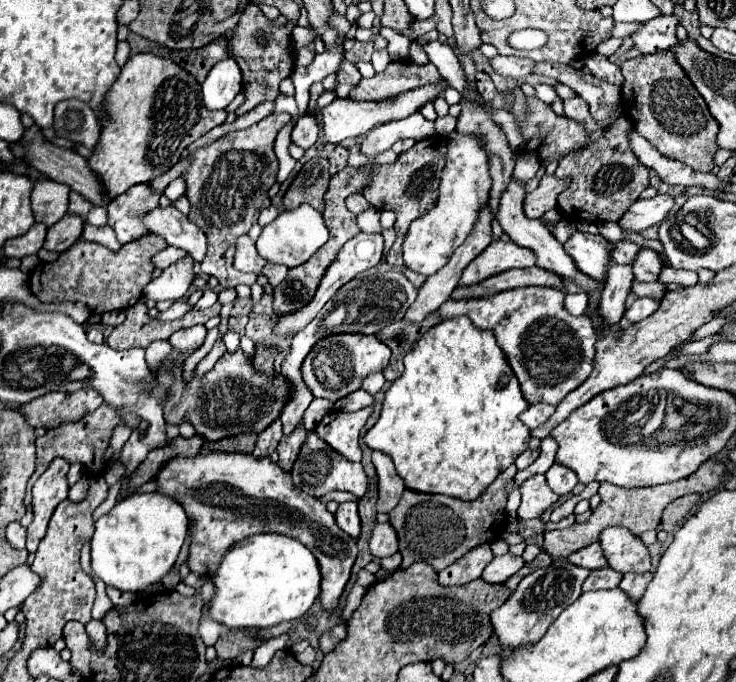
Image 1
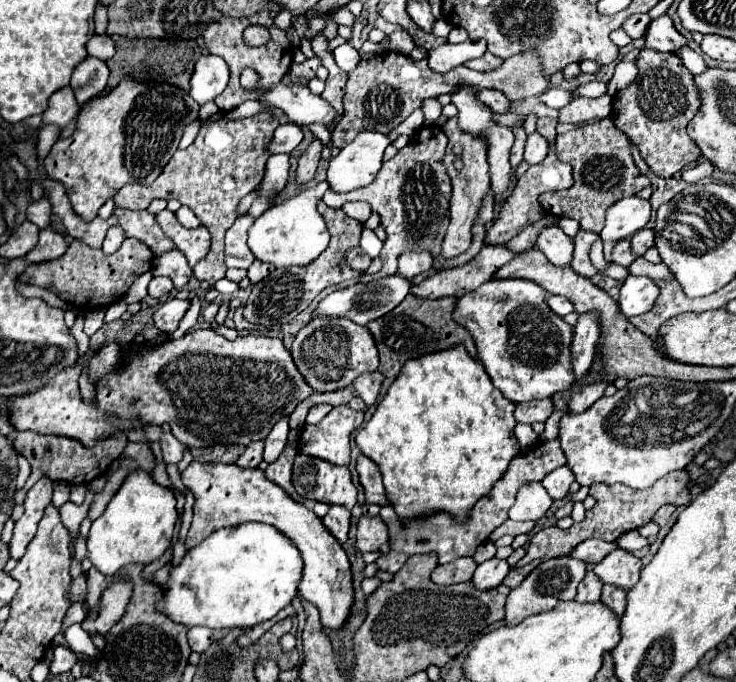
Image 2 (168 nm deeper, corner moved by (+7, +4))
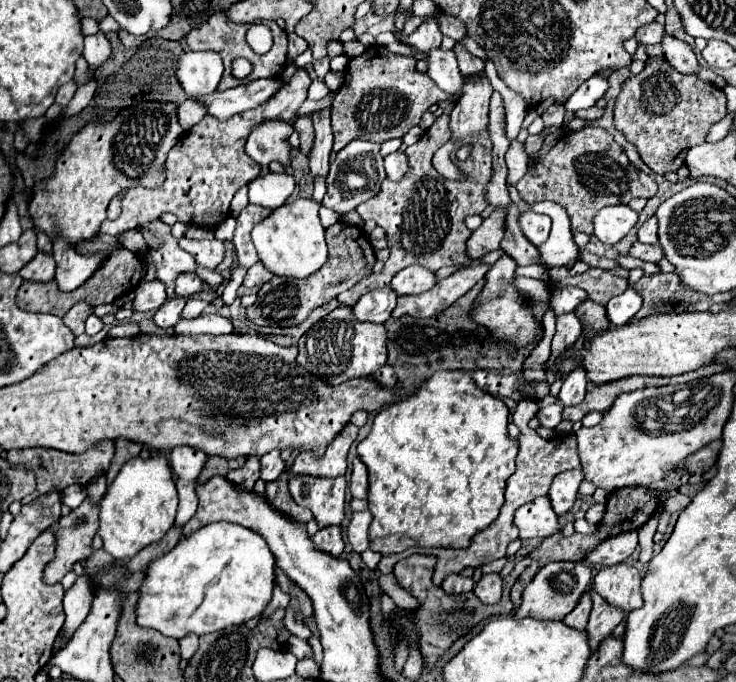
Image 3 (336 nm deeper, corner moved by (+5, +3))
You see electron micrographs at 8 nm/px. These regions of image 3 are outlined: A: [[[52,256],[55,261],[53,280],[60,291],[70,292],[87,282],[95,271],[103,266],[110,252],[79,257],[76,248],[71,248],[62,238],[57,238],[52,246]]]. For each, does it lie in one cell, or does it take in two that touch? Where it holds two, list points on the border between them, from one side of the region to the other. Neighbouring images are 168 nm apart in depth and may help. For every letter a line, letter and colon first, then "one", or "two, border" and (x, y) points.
A: one

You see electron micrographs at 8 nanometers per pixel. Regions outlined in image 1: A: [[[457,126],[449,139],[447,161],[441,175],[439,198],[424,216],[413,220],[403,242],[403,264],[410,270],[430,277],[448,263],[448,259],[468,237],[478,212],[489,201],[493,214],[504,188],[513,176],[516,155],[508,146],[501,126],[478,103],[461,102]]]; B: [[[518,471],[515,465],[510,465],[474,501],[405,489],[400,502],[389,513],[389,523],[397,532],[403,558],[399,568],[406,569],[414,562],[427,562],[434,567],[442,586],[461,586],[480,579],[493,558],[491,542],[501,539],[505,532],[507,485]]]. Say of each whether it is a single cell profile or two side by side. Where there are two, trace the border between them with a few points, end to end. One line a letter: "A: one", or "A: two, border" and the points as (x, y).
A: two, border (454, 131), (476, 136), (481, 141), (491, 180), (489, 200)
B: two, border (490, 543), (481, 543), (468, 551), (460, 559), (453, 561), (437, 572)

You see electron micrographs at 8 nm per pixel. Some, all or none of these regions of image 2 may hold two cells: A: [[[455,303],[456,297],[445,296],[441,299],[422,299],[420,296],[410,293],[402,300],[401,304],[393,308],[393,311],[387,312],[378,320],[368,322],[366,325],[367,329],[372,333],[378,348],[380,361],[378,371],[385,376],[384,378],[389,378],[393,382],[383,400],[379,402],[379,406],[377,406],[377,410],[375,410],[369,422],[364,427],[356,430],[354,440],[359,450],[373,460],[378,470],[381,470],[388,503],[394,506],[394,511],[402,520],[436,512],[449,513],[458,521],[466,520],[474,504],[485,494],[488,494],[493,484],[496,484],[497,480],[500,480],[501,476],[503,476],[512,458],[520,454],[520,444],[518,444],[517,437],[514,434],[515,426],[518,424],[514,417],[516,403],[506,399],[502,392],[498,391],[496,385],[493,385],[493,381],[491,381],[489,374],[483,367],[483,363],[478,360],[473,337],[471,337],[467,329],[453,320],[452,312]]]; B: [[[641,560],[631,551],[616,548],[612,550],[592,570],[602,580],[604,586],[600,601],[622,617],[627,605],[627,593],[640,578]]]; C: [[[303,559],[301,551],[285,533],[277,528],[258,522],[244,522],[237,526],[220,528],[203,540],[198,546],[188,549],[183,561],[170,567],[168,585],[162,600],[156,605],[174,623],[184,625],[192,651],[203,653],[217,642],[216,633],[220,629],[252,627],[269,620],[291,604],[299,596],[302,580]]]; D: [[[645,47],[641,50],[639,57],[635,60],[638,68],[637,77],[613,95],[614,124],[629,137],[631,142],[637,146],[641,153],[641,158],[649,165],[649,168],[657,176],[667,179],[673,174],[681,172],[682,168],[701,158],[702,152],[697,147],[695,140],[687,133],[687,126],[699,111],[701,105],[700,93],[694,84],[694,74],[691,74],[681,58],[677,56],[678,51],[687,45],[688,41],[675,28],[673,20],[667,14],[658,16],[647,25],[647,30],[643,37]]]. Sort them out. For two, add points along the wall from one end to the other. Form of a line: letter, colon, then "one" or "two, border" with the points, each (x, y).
A: two, border (477, 359), (461, 345), (435, 350), (409, 359), (393, 380)
B: two, border (604, 584), (612, 583), (615, 586), (623, 587), (627, 591)
C: two, border (187, 628), (192, 625), (205, 625), (218, 630)
D: two, border (645, 47), (661, 51), (676, 53)

